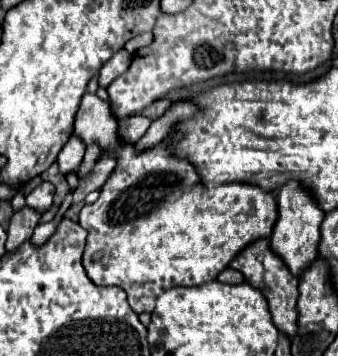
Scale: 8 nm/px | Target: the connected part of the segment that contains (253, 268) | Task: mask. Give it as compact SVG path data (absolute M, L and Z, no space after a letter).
M263 238L259 242L249 244L241 254L237 254L237 258L229 266L235 268L235 270L239 270L245 276L245 280L251 282L251 286L259 288L267 296L269 310L271 310L275 326L283 334L287 334L289 340L295 338L295 334L297 334L297 322L299 322L299 312L297 312L297 298L299 298L297 284L299 284L299 280L287 270L287 266L283 264L283 260L271 252L269 240Z

